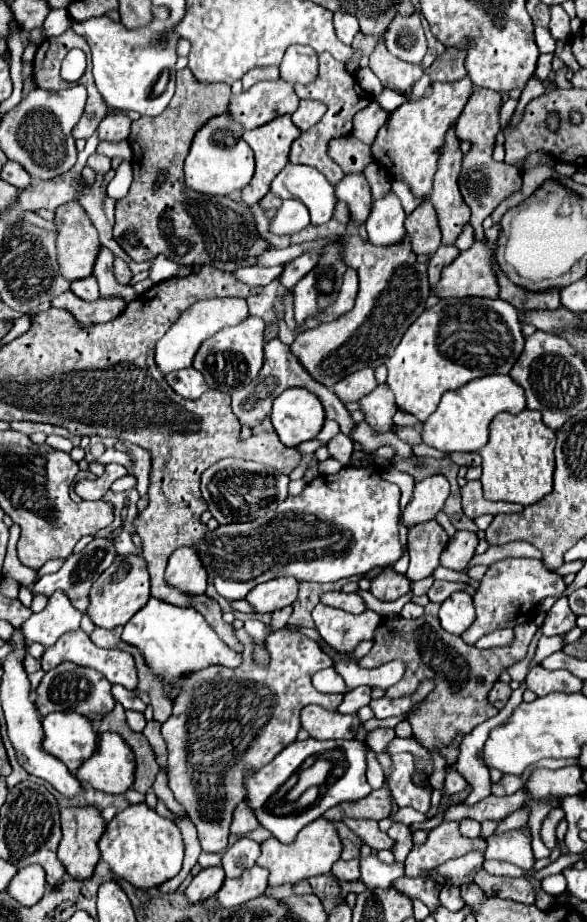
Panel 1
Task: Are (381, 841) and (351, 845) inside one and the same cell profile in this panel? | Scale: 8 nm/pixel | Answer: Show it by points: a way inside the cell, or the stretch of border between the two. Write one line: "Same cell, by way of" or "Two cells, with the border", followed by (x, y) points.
Two cells, with the border (342, 821), (346, 824), (347, 827), (349, 827), (349, 829), (351, 829), (351, 831), (354, 831), (359, 837), (361, 837), (361, 839), (364, 842)

